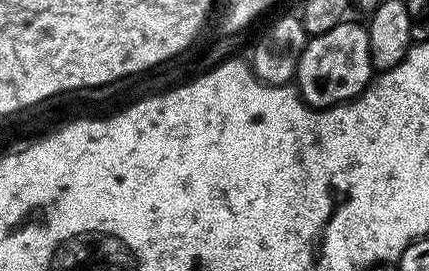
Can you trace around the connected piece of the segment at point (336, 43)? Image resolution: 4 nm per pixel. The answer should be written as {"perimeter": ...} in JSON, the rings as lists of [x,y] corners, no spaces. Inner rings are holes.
{"perimeter":[[[341,21],[334,29],[326,33],[311,36],[302,49],[294,86],[299,91],[307,107],[325,111],[340,103],[349,103],[356,99],[368,87],[374,78],[374,68],[370,57],[370,41],[367,26]]]}

